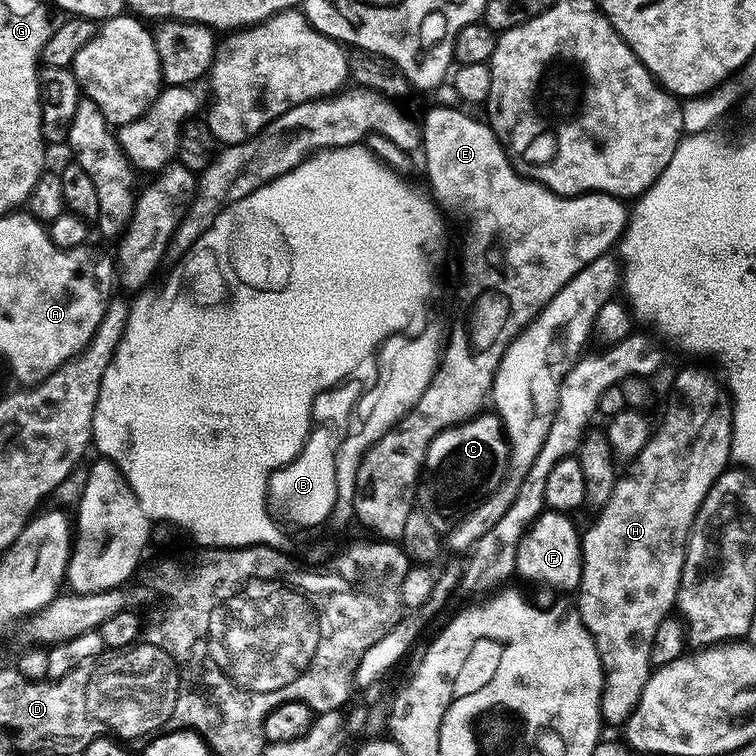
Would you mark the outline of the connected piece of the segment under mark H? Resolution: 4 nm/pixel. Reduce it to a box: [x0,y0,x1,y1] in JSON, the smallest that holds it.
[578,368,732,725]

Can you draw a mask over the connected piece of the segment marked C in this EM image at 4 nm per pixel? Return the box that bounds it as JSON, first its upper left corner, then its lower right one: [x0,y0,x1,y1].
[416,414,508,534]

